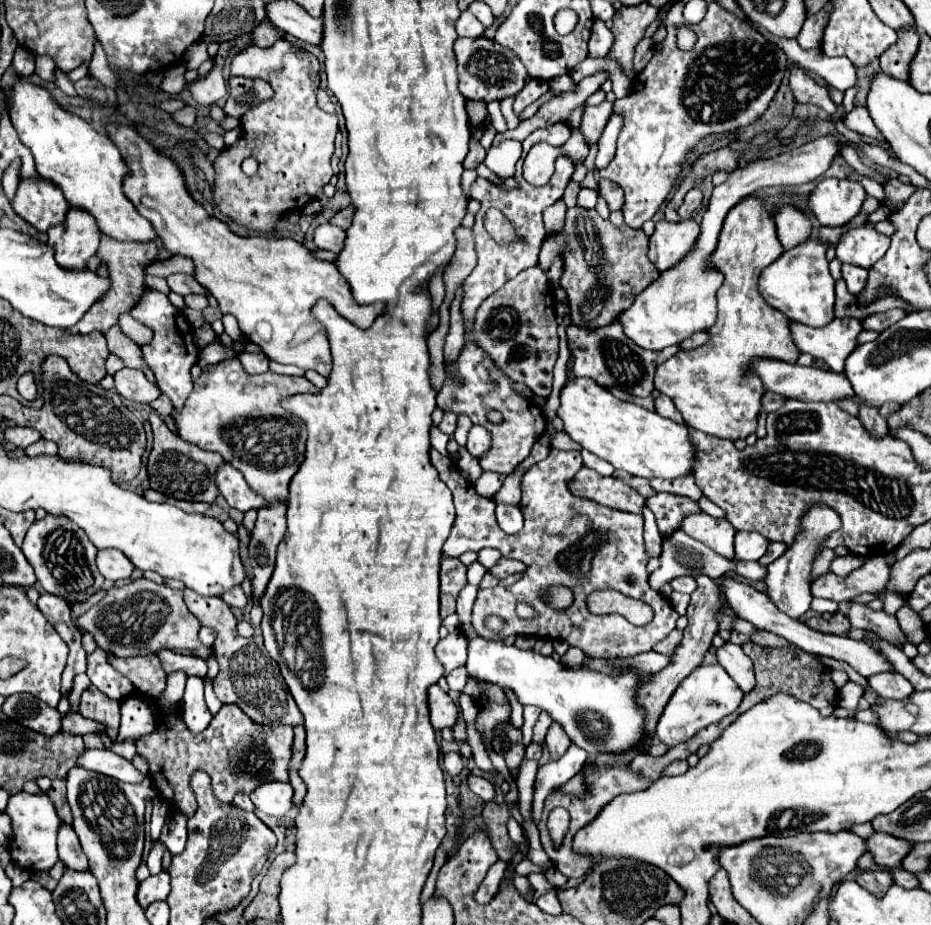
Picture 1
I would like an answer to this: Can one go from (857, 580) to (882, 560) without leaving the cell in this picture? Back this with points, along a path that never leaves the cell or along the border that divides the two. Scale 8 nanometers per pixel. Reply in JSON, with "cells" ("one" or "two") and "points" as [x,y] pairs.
{"cells":"one","points":[[874,581]]}

